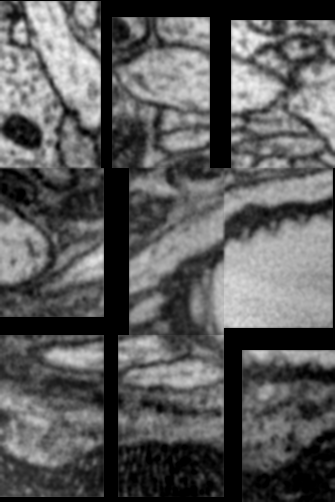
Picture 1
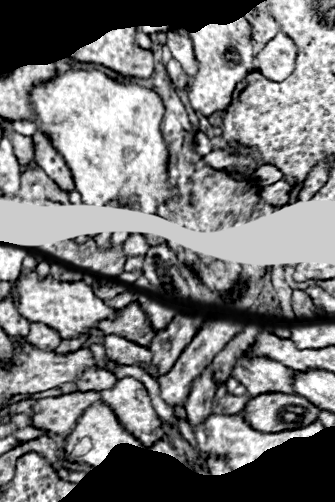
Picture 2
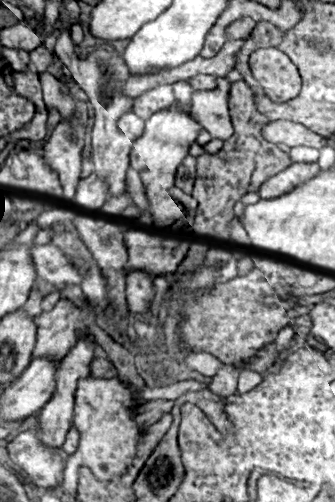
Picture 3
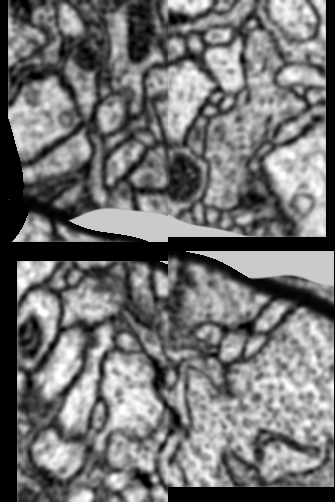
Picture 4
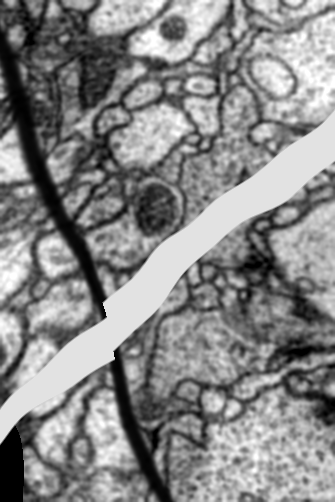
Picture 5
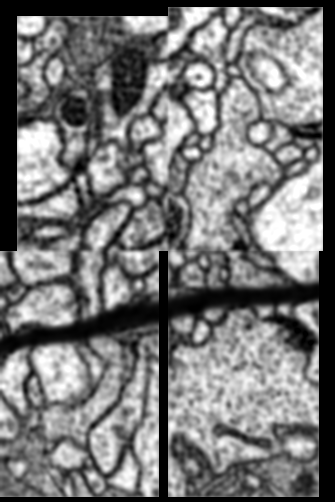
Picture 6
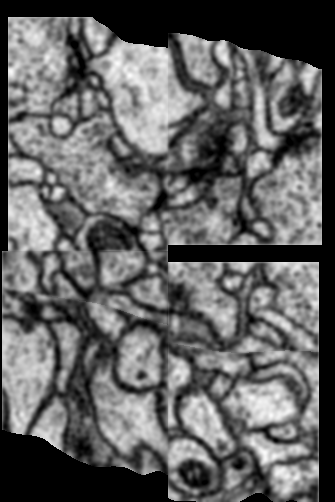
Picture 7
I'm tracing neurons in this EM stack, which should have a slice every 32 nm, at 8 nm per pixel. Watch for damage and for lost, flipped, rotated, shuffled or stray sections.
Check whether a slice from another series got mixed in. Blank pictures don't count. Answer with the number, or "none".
1

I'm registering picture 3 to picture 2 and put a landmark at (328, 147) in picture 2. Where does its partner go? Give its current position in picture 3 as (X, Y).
(259, 445)

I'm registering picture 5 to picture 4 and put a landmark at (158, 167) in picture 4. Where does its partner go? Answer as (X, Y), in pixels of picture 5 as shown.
(107, 198)

